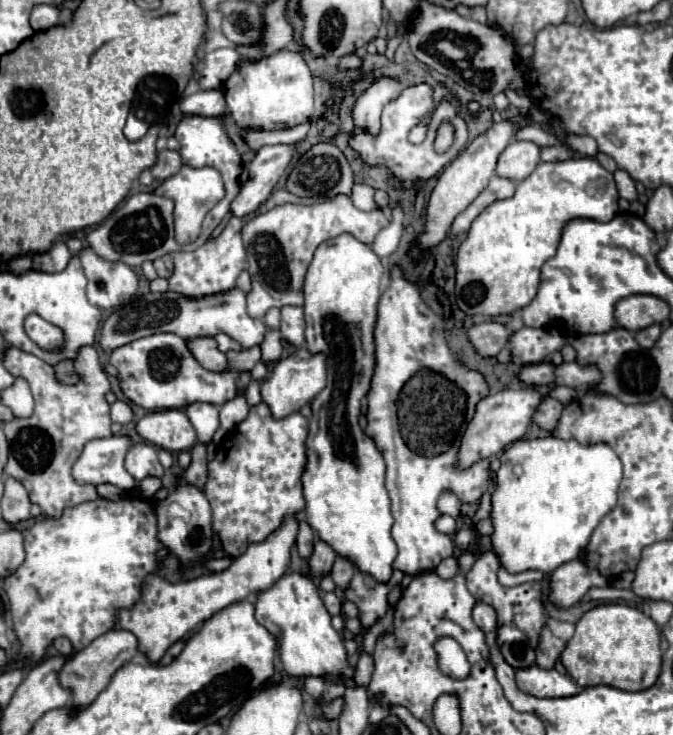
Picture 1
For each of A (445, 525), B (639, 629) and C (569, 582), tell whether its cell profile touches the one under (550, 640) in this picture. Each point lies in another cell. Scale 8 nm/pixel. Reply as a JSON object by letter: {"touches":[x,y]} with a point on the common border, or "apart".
{"A":"apart","B":{"touches":[562,652]},"C":"apart"}

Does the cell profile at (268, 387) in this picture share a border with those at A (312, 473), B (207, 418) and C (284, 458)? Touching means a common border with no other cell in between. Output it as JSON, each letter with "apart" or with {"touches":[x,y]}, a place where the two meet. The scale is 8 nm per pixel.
{"A":{"touches":[326,367]},"B":"apart","C":{"touches":[272,413]}}

